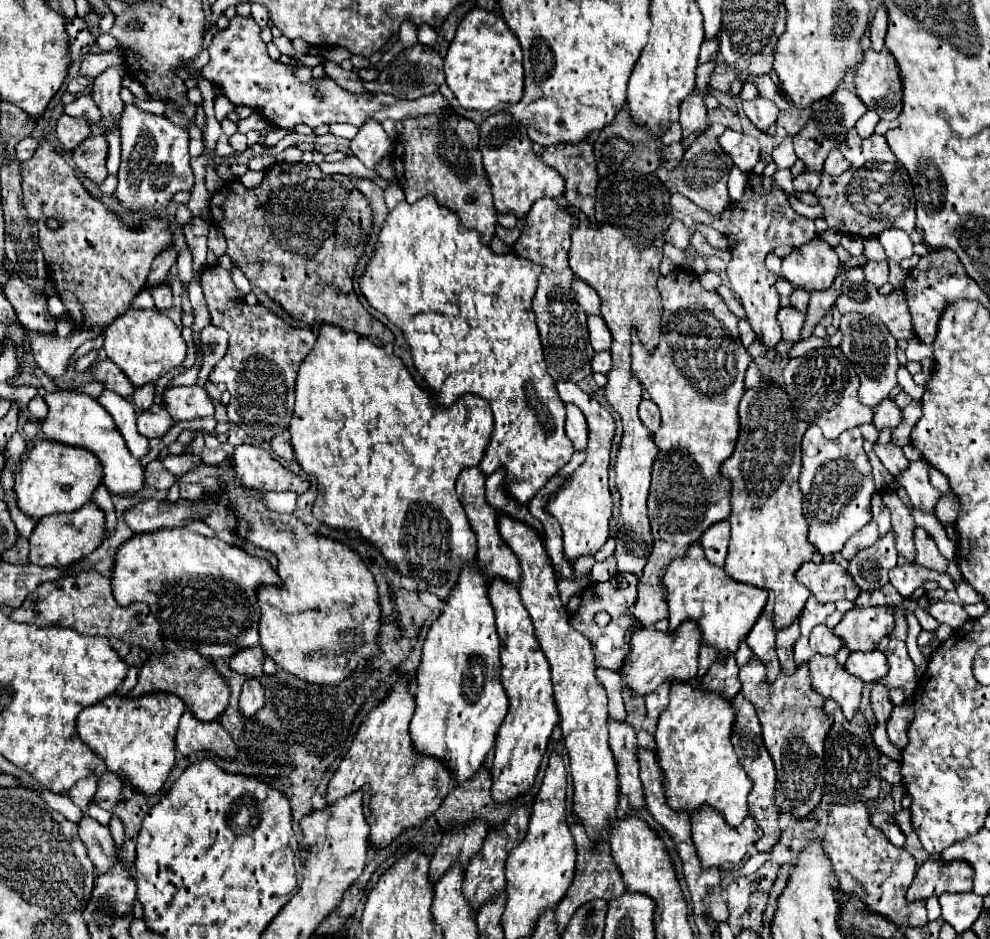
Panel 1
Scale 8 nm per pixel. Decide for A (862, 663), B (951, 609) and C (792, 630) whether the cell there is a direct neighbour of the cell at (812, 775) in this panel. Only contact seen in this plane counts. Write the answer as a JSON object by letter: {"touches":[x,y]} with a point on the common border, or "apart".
{"A":"apart","B":"apart","C":{"touches":[787,673]}}

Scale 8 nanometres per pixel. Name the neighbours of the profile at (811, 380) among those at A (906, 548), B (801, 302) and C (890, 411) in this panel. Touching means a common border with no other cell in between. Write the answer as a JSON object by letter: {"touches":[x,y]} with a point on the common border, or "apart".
{"A":"apart","B":"apart","C":{"touches":[872,414]}}

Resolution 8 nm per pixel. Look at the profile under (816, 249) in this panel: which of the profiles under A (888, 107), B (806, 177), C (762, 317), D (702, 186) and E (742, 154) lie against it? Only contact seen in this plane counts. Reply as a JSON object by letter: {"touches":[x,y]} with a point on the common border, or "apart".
{"A":"apart","B":"apart","C":{"touches":[805,242]},"D":"apart","E":"apart"}

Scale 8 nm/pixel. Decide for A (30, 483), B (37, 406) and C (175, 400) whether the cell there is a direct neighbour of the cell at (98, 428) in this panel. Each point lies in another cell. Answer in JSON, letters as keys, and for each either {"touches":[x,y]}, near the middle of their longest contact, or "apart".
{"A":{"touches":[80,447]},"B":{"touches":[47,409]},"C":"apart"}

